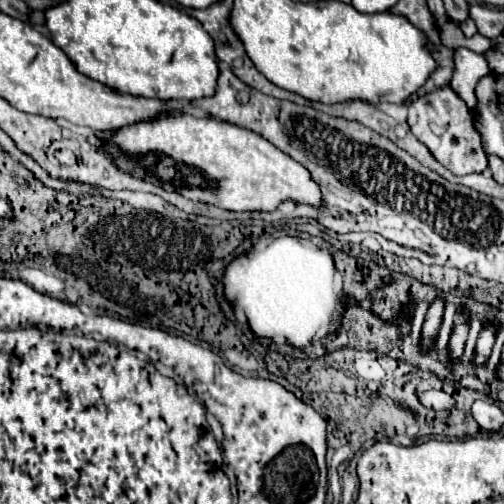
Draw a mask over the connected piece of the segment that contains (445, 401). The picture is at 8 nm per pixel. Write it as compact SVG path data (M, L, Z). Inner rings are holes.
M418 391L417 396L422 405L436 411L449 410L455 406L455 399L443 391Z

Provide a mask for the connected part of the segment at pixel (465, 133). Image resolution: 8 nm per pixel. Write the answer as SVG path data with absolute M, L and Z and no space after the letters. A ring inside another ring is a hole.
M446 86L434 90L408 106L408 126L412 134L428 146L434 158L446 166L452 174L464 176L472 172L482 172L488 166L486 154L482 152L480 132L474 128L474 116L466 108L466 104L456 96L456 92Z

